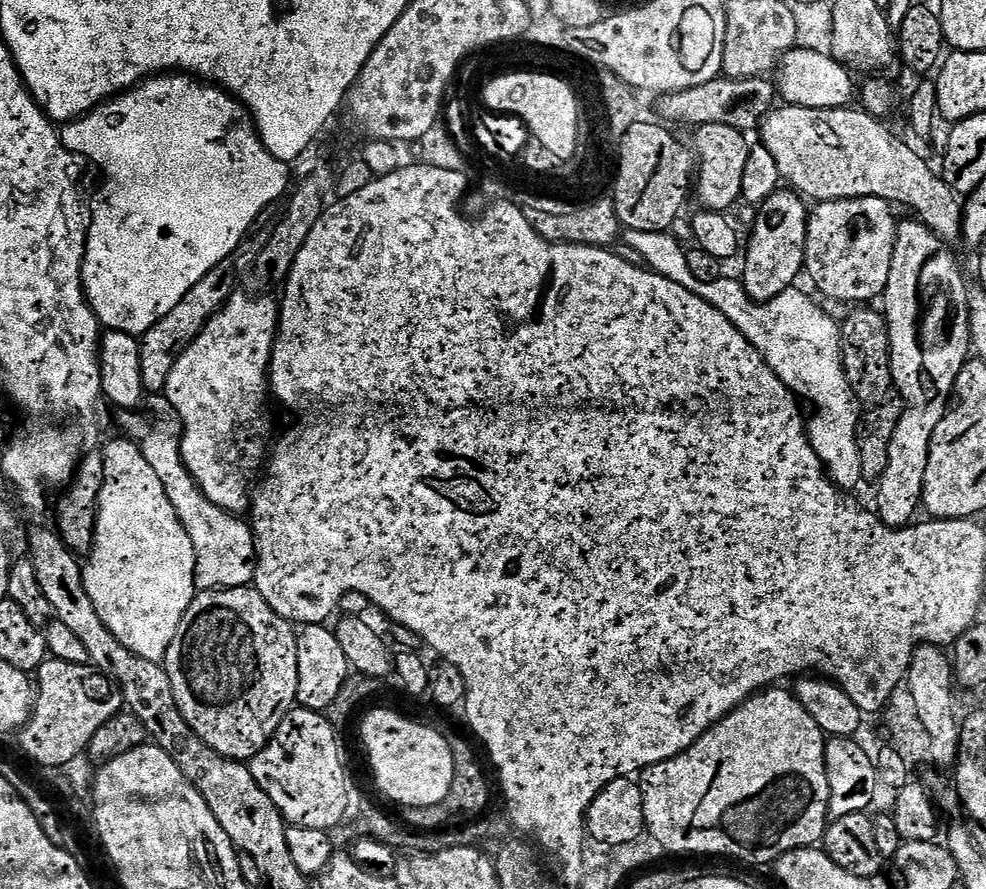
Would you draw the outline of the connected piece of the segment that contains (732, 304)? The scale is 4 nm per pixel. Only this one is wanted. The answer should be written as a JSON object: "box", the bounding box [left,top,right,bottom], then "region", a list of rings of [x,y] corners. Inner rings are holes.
{"box":[622,231,864,490],"region":[[[625,231],[622,240],[641,256],[639,259],[651,271],[698,294],[698,298],[710,302],[714,310],[726,314],[726,318],[730,318],[737,330],[752,343],[754,350],[762,354],[762,358],[768,363],[770,370],[778,374],[780,381],[796,393],[805,405],[813,404],[816,407],[816,413],[809,415],[806,420],[808,441],[823,462],[825,472],[832,477],[832,483],[841,490],[856,490],[852,488],[858,487],[864,480],[856,437],[861,406],[844,373],[838,320],[826,309],[819,308],[813,297],[800,294],[792,287],[782,290],[778,298],[770,298],[765,304],[757,304],[750,298],[750,294],[746,294],[743,283],[730,274],[724,274],[713,283],[701,282],[690,270],[685,245],[671,231]]]}

